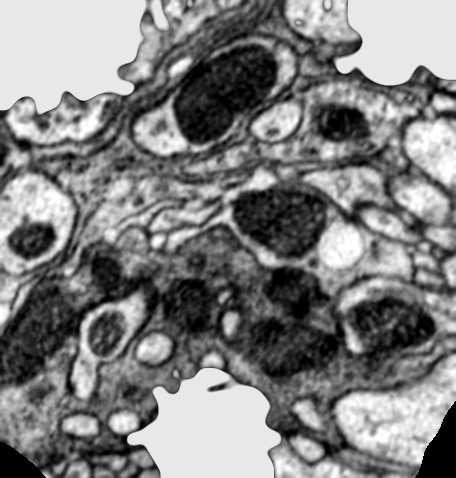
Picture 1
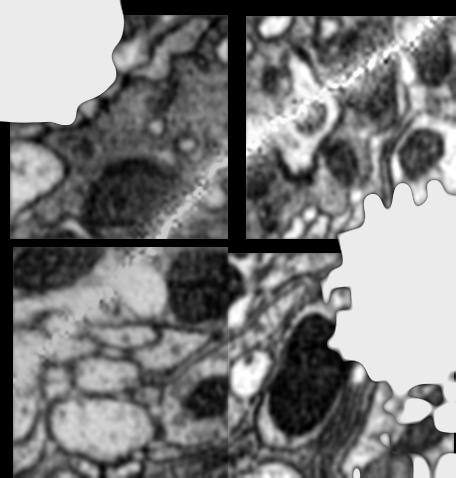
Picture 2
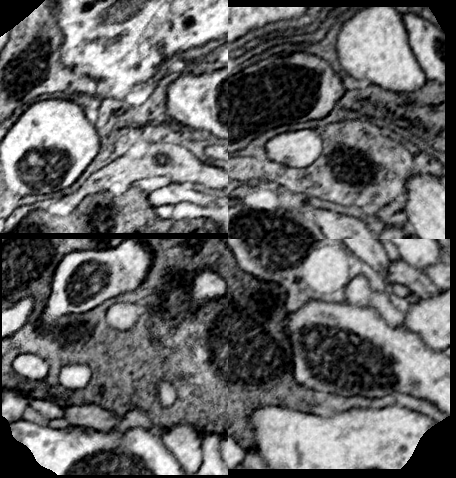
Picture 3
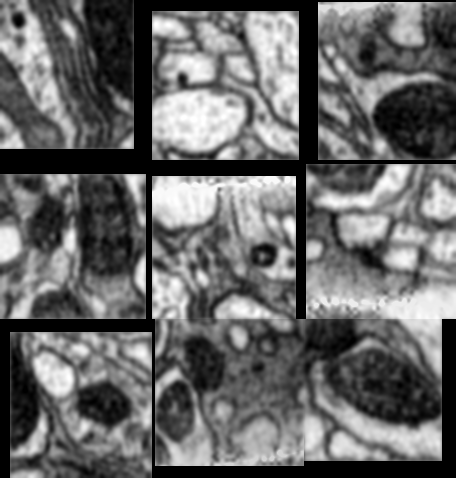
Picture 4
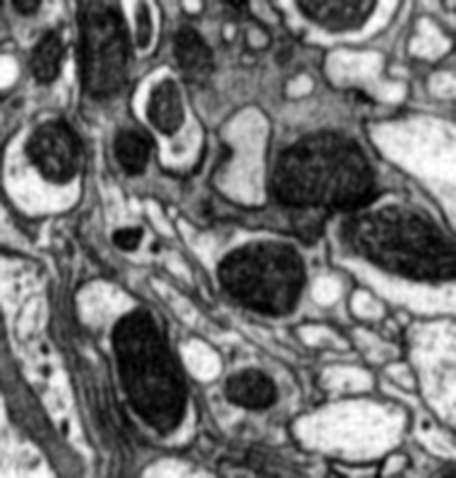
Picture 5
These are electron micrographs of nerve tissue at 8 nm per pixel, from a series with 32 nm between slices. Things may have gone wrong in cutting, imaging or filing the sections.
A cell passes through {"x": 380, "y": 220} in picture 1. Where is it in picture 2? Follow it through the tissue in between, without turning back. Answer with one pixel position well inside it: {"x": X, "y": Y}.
{"x": 126, "y": 337}

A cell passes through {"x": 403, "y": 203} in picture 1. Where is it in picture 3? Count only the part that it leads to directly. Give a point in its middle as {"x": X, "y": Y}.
{"x": 418, "y": 245}

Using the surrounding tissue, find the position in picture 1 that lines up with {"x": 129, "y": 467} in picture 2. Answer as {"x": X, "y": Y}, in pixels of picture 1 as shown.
{"x": 442, "y": 103}

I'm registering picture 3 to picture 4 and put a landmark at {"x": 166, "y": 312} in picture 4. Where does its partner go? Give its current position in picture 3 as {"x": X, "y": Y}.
{"x": 139, "y": 47}

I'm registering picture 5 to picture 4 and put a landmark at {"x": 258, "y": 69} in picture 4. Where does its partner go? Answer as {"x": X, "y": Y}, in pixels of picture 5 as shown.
{"x": 423, "y": 377}

